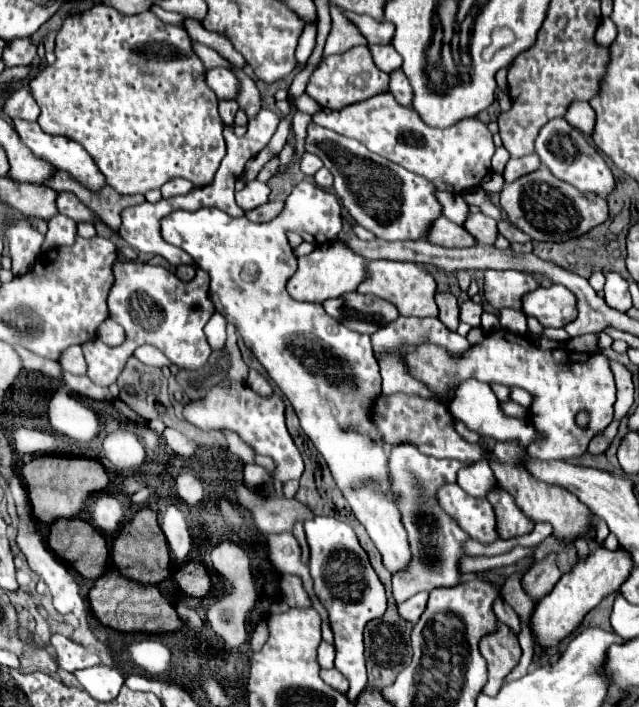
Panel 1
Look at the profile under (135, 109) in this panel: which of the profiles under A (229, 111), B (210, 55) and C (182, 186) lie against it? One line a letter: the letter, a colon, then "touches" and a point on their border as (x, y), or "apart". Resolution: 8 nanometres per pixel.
A: touches (219, 113)
B: touches (197, 55)
C: touches (178, 177)

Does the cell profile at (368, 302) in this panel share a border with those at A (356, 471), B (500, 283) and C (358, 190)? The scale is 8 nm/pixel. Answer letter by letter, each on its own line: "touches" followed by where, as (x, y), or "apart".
A: touches (341, 322)
B: apart
C: apart

